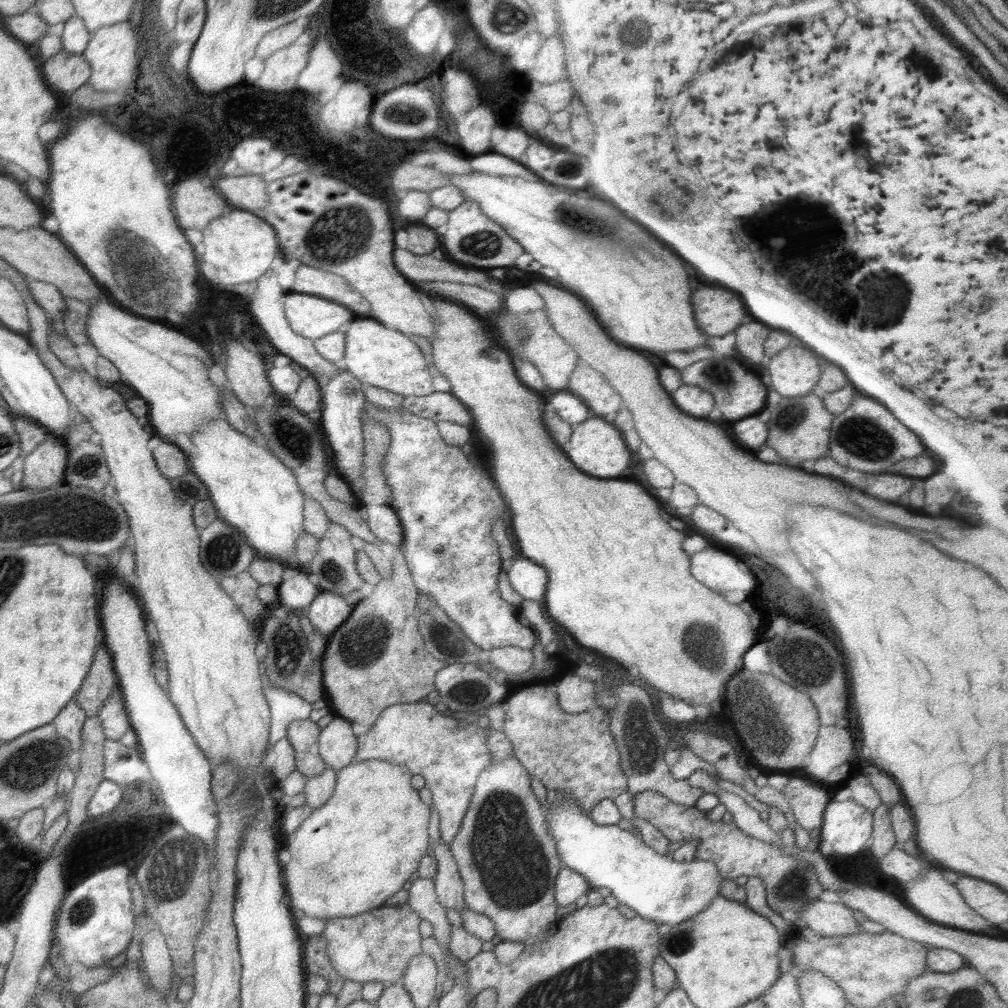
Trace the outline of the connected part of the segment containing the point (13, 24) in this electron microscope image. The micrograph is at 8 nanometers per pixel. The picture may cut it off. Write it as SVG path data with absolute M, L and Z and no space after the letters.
M27 10L23 14L15 14L15 16L1 16L1 22L5 26L5 30L15 36L17 40L21 40L23 44L31 44L31 42L39 42L41 36L45 36L45 24L37 12Z

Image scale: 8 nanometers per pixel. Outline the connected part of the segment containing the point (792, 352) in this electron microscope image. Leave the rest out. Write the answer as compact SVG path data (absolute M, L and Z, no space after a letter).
M789 346L777 352L773 358L769 358L765 372L771 378L771 388L781 396L781 398L797 398L797 396L807 396L811 394L821 378L821 366L815 354L811 354L807 348L801 346Z

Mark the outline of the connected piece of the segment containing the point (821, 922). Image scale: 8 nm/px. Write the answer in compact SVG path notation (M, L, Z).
M815 900L809 902L809 906L805 906L803 912L799 912L799 924L801 926L809 926L811 932L819 932L821 936L839 936L839 934L861 934L861 928L851 912L851 908L847 908L845 904L833 904L827 900Z

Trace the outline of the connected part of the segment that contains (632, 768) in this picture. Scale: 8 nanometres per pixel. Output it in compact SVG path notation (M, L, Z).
M615 682L615 686L611 686L611 688L617 694L617 704L613 710L609 710L609 716L611 716L609 732L613 734L615 746L619 750L619 768L621 768L621 774L627 778L627 792L631 796L635 796L645 790L651 790L651 792L661 794L663 798L667 798L673 804L695 808L695 804L703 796L703 792L699 788L691 788L687 784L687 780L671 778L669 766L663 762L663 752L665 752L669 738L667 738L663 726L655 718L651 700L647 700L649 698L647 692L651 692L651 690L637 682L633 682L633 684Z

